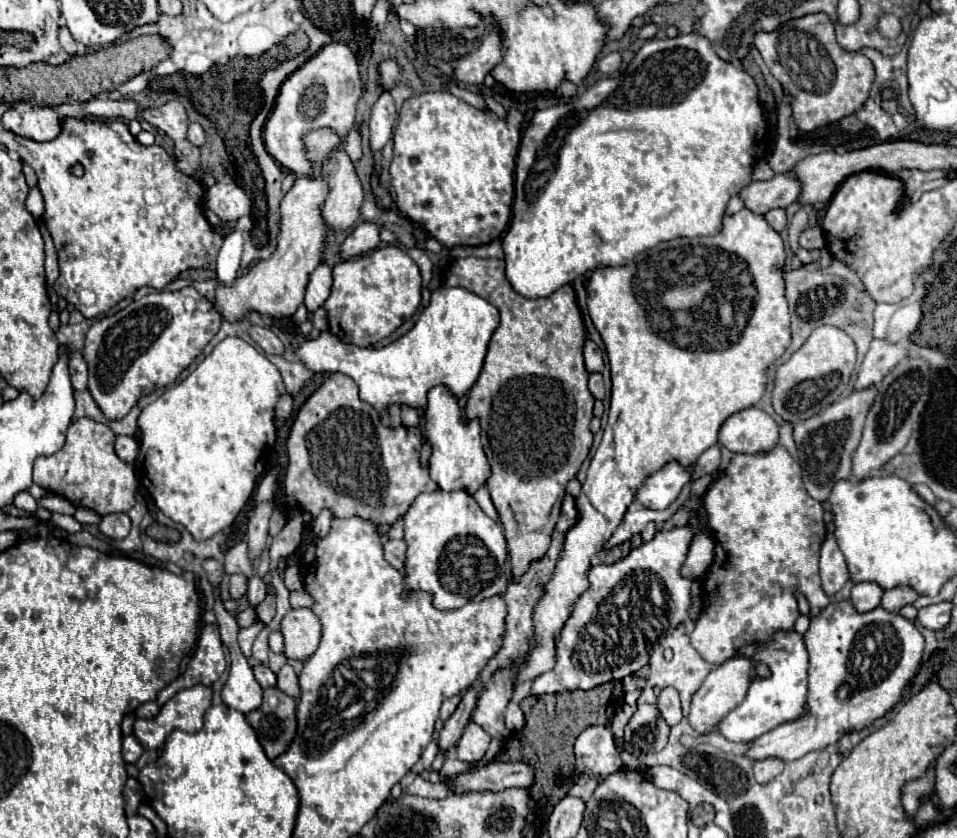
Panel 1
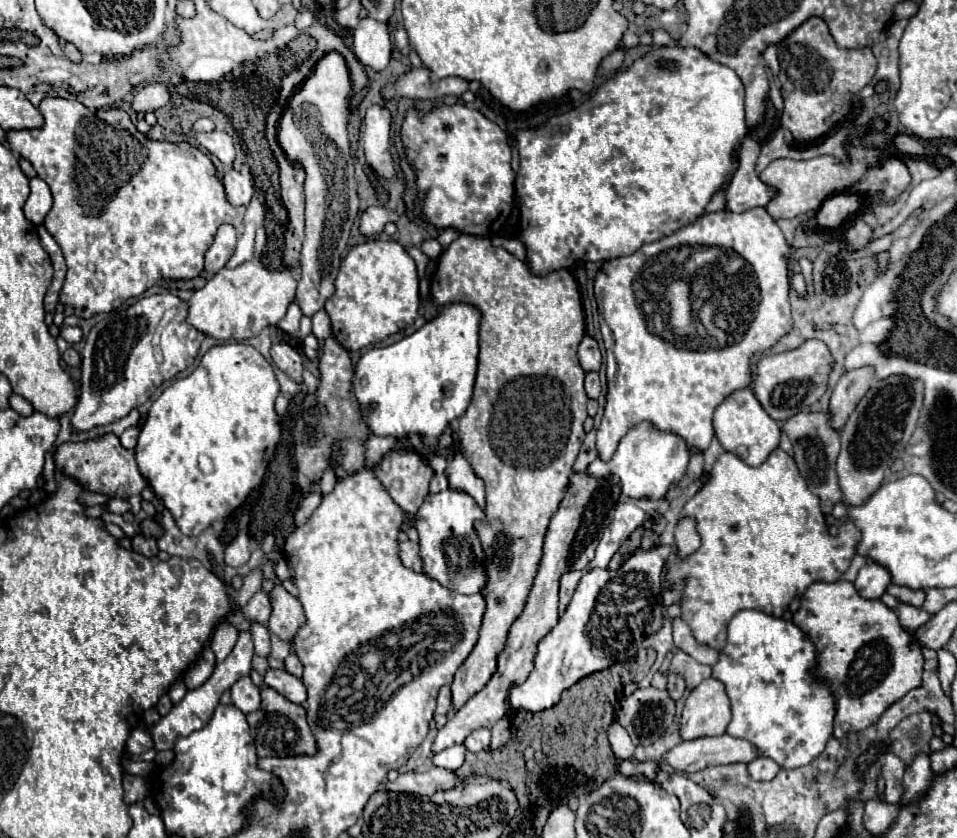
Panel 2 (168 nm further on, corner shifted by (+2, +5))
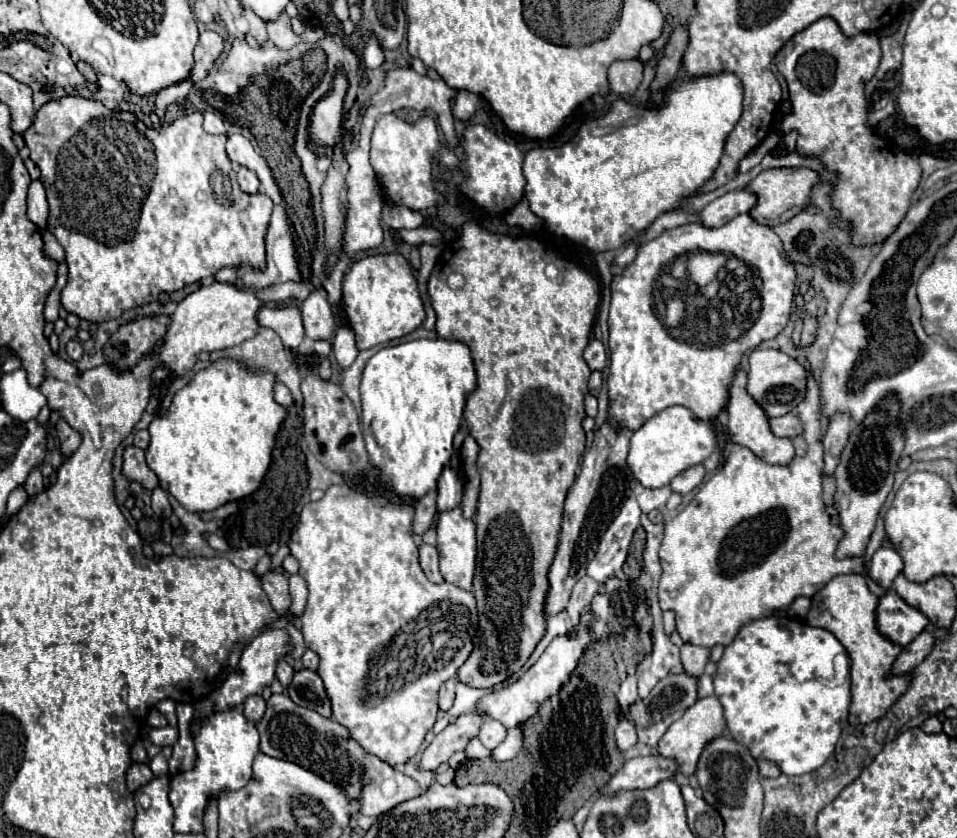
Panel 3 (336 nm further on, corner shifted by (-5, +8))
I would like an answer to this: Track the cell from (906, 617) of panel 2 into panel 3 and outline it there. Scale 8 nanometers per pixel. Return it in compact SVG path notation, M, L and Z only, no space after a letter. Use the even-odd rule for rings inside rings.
M887 591L879 599L877 625L885 637L907 645L929 625L929 619L919 609L907 605L895 591Z

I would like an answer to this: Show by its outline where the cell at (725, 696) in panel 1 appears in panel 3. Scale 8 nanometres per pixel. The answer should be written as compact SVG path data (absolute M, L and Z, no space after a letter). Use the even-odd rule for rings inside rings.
M715 695L697 699L695 705L691 705L685 715L675 721L667 733L661 737L661 741L657 743L659 747L659 755L663 757L673 757L681 763L681 773L689 775L695 771L697 767L697 759L703 753L703 747L707 747L707 743L711 743L711 739L719 739L719 735L725 735L727 731L727 723L725 723L725 715L723 715L723 705Z

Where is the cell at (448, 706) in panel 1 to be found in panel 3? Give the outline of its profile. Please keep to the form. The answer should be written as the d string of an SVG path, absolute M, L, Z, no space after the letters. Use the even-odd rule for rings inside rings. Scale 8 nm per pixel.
M449 679L439 689L439 709L449 711L453 707L453 701L455 701L455 681Z

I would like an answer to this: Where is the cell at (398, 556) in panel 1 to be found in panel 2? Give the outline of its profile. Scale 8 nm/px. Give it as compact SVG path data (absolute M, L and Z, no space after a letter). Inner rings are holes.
M400 542L400 558L402 564L414 572L422 572L422 558L420 558L420 546L418 542Z

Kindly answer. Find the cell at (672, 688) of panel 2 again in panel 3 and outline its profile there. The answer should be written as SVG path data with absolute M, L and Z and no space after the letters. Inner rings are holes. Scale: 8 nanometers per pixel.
M685 643L681 647L681 663L683 663L683 669L687 675L699 677L703 673L703 667L707 661L709 661L709 651L705 647L689 645L689 643Z

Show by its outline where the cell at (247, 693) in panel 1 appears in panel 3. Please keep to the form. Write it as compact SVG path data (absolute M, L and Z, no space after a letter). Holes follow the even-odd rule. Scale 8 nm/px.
M261 695L247 697L245 703L243 703L243 713L245 713L247 719L257 723L263 717L263 713L265 713L265 699Z

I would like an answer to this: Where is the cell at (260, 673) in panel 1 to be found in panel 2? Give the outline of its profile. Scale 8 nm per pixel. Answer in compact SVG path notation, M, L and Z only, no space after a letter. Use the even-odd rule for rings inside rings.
M268 670L268 674L264 676L264 682L294 704L306 702L306 688L302 680L288 674L286 670Z

